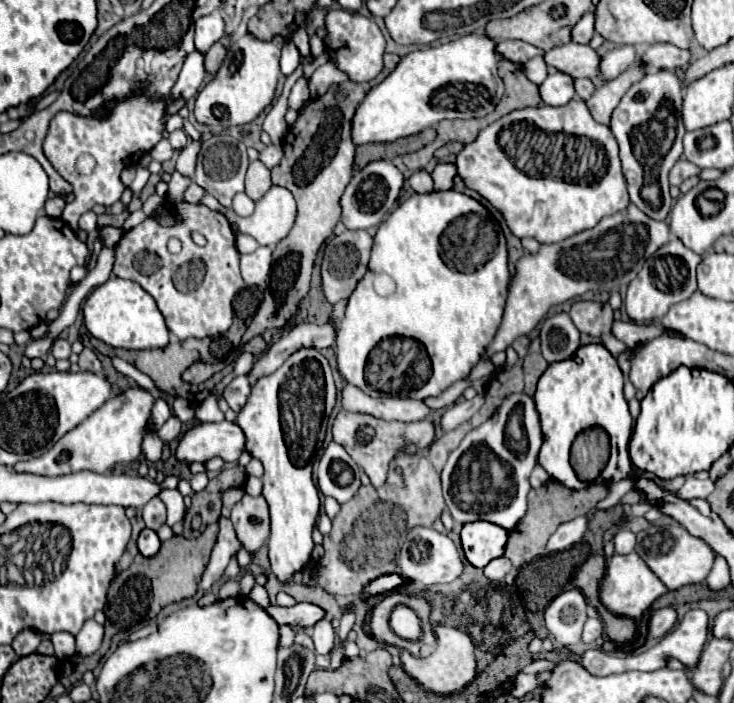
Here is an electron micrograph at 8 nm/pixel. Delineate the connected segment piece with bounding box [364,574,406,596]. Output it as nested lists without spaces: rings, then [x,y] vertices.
[[[386,574],[386,576],[380,576],[380,578],[376,578],[374,582],[370,582],[364,592],[370,594],[370,596],[378,596],[378,594],[390,592],[390,590],[394,590],[394,588],[398,588],[398,586],[404,586],[404,584],[406,584],[406,582],[404,582],[398,574]]]

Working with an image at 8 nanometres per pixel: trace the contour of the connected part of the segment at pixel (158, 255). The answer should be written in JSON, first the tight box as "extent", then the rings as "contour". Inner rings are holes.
{"extent":[112,172,244,340],"contour":[[[180,172],[172,174],[164,204],[172,204],[170,214],[176,218],[176,224],[162,226],[156,218],[146,218],[138,226],[124,232],[116,244],[112,268],[114,276],[138,282],[156,300],[168,330],[178,340],[224,334],[232,326],[232,300],[244,286],[238,268],[240,254],[234,248],[230,222],[222,212],[214,212],[204,204],[188,204],[184,200],[188,184],[192,184],[188,176],[180,176]],[[194,232],[204,236],[204,246],[192,240]],[[170,238],[178,238],[182,242],[182,250],[178,254],[168,252],[166,244]]]}

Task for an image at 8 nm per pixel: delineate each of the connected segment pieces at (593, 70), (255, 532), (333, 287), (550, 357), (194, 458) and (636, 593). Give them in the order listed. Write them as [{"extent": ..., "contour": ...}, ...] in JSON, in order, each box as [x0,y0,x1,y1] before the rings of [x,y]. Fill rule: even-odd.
[{"extent":[544,42,600,78],"contour":[[[568,42],[564,46],[556,46],[544,54],[548,66],[570,74],[572,78],[594,78],[600,74],[600,56],[594,48],[586,44]]]},{"extent":[230,494,270,556],"contour":[[[244,494],[244,498],[232,508],[230,520],[234,524],[240,544],[254,556],[264,546],[270,532],[270,516],[266,500]]]},{"extent":[322,230,372,304],"contour":[[[346,230],[340,236],[334,236],[328,240],[324,248],[324,258],[322,258],[322,292],[324,298],[330,304],[336,304],[342,298],[348,298],[356,284],[362,280],[362,276],[368,270],[368,260],[370,260],[370,250],[372,250],[372,236],[366,230]]]},{"extent":[540,312,580,364],"contour":[[[556,312],[546,318],[540,328],[542,356],[552,364],[570,358],[580,346],[580,332],[574,328],[566,312]]]},{"extent":[176,422,244,462],"contour":[[[214,422],[198,424],[184,434],[178,442],[176,458],[190,462],[206,462],[220,456],[226,462],[236,462],[244,450],[244,432],[236,422]]]},{"extent":[600,552,668,620],"contour":[[[636,552],[614,554],[606,564],[606,576],[600,586],[600,598],[604,606],[618,616],[626,616],[632,620],[640,620],[650,604],[666,592],[668,588],[664,586],[664,582],[646,566],[646,562]]]}]

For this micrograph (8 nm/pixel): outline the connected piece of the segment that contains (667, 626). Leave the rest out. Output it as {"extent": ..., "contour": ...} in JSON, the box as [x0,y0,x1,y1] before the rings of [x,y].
{"extent":[648,606,676,638],"contour":[[[672,606],[656,610],[656,612],[652,612],[650,622],[648,622],[648,634],[654,638],[662,638],[664,634],[668,634],[672,630],[674,624],[676,624],[676,610]]]}

